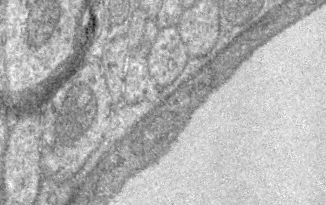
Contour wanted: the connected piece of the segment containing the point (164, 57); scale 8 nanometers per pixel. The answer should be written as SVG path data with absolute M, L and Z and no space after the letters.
M177 26L159 29L147 55L149 74L158 87L165 87L179 76L189 57Z

